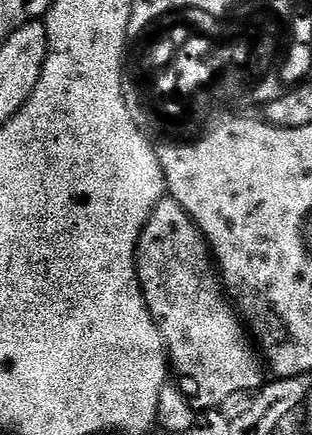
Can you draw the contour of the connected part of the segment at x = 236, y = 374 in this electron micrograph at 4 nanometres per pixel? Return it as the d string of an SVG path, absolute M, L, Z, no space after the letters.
M166 196L161 199L155 212L151 212L137 241L136 260L141 291L151 316L157 321L157 326L165 337L165 348L172 369L176 373L178 370L197 389L196 409L209 412L214 408L224 407L221 405L228 398L233 398L244 390L260 390L263 385L262 359L251 345L250 335L223 289L213 252L209 249L209 241L202 236L201 229L197 227L195 220L191 220L191 216L185 211L183 204L179 204L179 200Z

